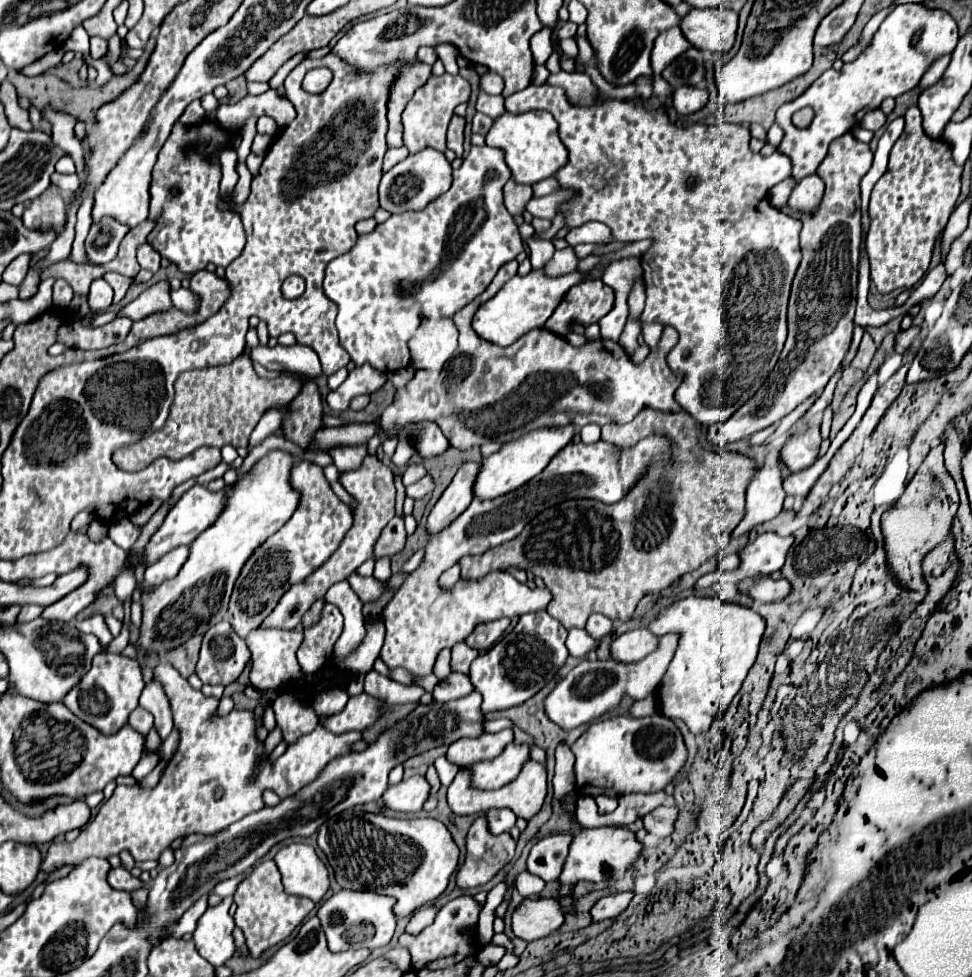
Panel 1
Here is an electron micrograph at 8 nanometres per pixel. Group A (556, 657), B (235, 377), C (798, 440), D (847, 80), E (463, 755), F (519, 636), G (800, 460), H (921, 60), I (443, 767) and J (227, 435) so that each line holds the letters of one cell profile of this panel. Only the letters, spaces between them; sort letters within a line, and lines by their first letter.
A F
B J
C G
D H
E
I

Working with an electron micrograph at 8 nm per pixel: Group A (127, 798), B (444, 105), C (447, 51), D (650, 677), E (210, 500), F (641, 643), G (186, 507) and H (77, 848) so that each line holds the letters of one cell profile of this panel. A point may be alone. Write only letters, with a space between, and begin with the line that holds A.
A H
B
C
D
E G
F

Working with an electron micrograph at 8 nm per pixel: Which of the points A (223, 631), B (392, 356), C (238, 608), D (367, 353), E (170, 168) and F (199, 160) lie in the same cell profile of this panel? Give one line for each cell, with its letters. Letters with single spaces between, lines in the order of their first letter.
A
B D
C
E F

